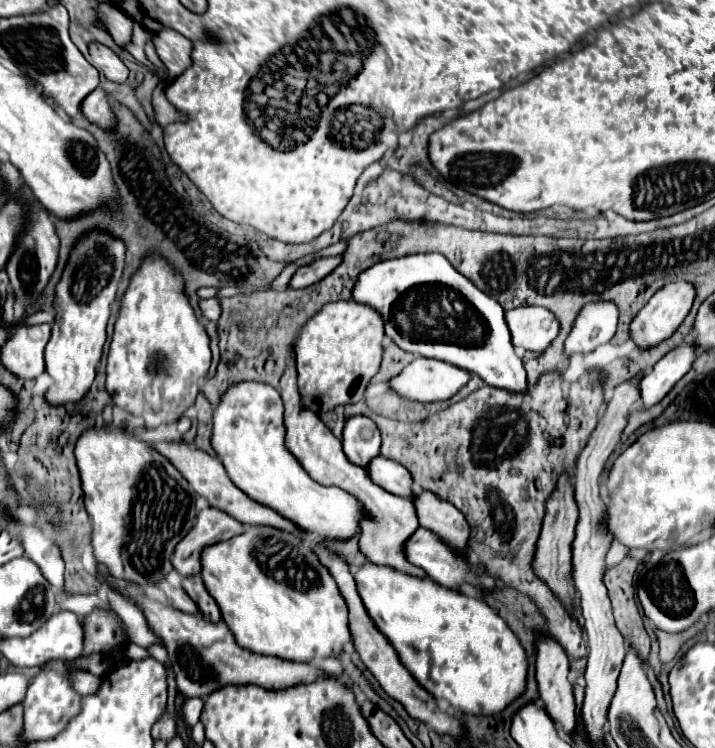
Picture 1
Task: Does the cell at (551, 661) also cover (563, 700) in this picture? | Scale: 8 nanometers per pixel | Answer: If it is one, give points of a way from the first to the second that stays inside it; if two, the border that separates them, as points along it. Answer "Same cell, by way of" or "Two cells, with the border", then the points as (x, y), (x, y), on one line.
Same cell, by way of (561, 659), (563, 667)

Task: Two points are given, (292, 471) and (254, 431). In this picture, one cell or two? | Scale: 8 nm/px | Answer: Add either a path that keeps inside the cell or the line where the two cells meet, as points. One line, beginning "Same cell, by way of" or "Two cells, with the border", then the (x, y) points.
Same cell, by way of (274, 471)

